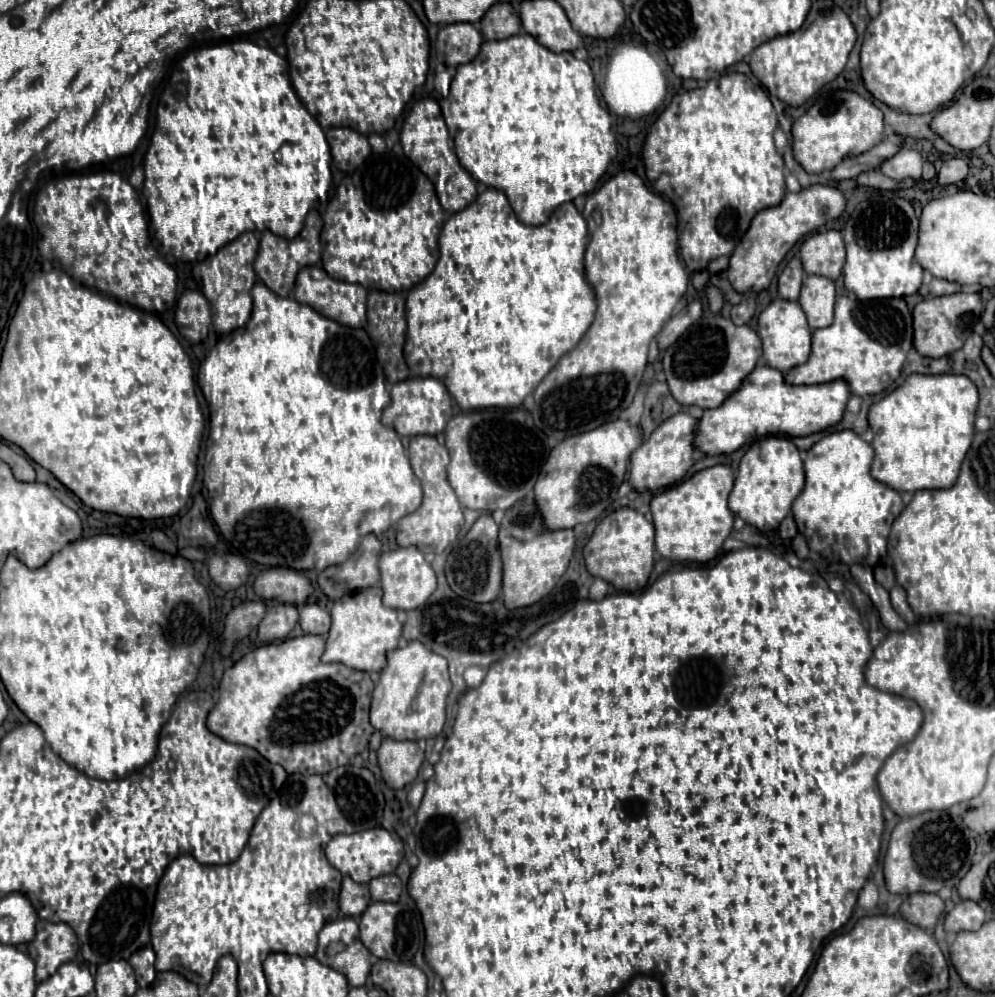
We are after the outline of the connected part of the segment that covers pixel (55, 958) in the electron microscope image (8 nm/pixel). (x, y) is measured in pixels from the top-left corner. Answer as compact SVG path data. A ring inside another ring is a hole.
M38 921L36 937L28 943L28 953L36 965L36 981L44 981L60 965L72 961L78 953L76 933L66 923Z

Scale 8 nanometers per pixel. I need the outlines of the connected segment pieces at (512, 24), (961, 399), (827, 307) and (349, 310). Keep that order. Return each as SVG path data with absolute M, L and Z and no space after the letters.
M496 3L492 5L482 21L480 21L480 31L484 39L506 39L516 33L520 33L520 15L514 11L512 5L508 3Z
M910 375L898 389L870 405L868 423L874 433L874 461L870 475L894 491L946 489L958 479L962 459L974 437L974 415L978 407L978 389L964 375Z
M806 275L800 291L798 303L802 305L808 325L812 329L828 327L834 319L834 299L836 287L834 281L820 275Z
M320 265L302 267L298 271L294 299L310 305L320 315L326 315L342 325L348 325L348 327L364 327L366 325L366 289L358 283L352 285L352 283L342 283L342 281L332 279Z

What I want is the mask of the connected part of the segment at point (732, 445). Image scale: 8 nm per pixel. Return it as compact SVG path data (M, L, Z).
M756 367L744 379L742 387L720 407L704 411L696 429L694 447L708 455L720 455L744 447L754 437L806 437L840 423L850 395L852 393L844 379L820 385L788 385L782 371L774 367Z

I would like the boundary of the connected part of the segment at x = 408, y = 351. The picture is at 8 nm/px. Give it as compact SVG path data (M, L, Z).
M486 189L478 195L476 201L472 201L462 211L450 215L450 219L444 223L442 235L438 239L440 245L440 259L434 267L434 271L418 285L414 287L406 297L406 319L408 319L408 341L404 345L404 357L410 367L412 377L436 377L446 387L448 393L456 399L456 403L468 411L468 409L482 409L482 407L520 407L526 395L530 395L536 385L546 377L546 373L554 367L554 363L576 347L576 343L582 339L582 335L588 331L594 313L596 313L596 293L592 285L586 281L586 269L584 269L584 251L588 245L588 229L584 217L578 213L574 203L562 203L548 219L548 223L530 227L516 219L506 195L498 189Z

